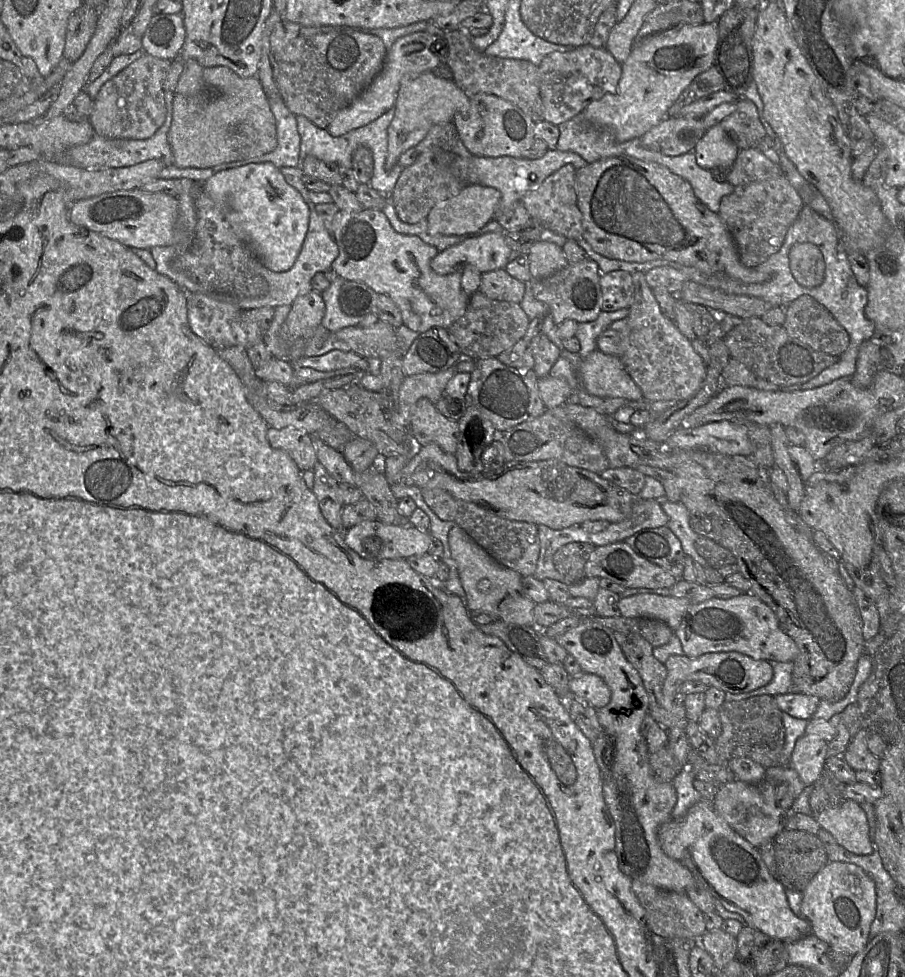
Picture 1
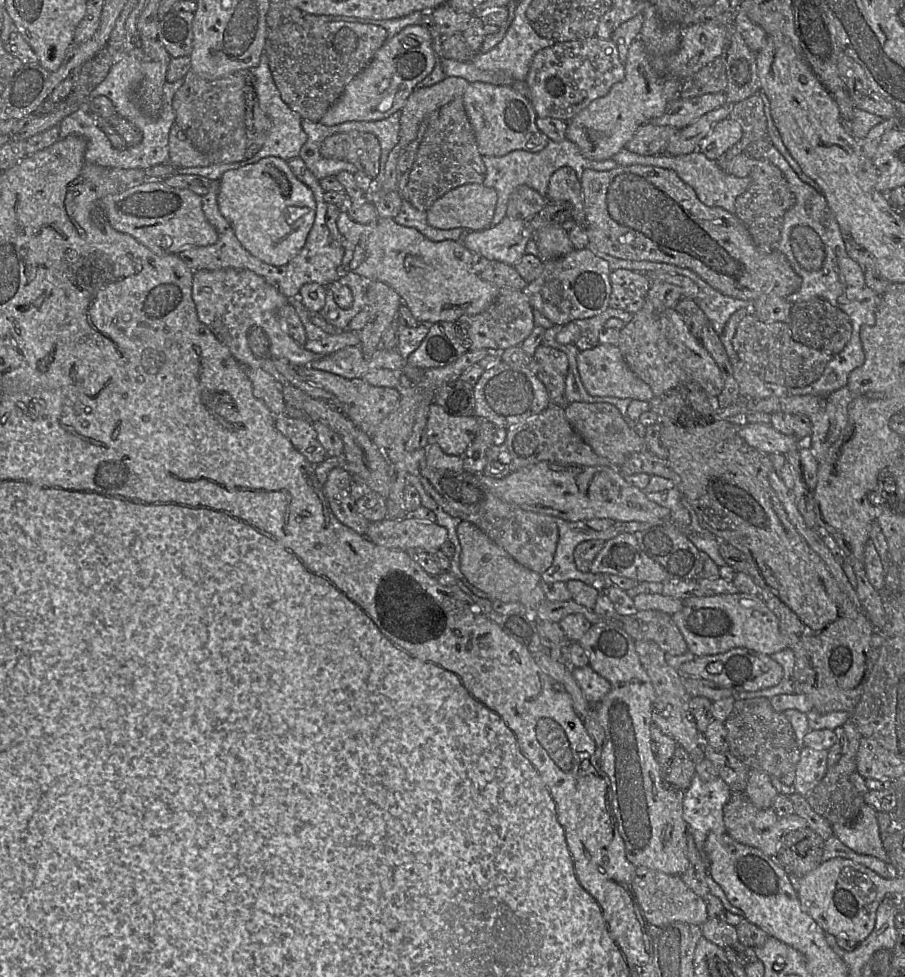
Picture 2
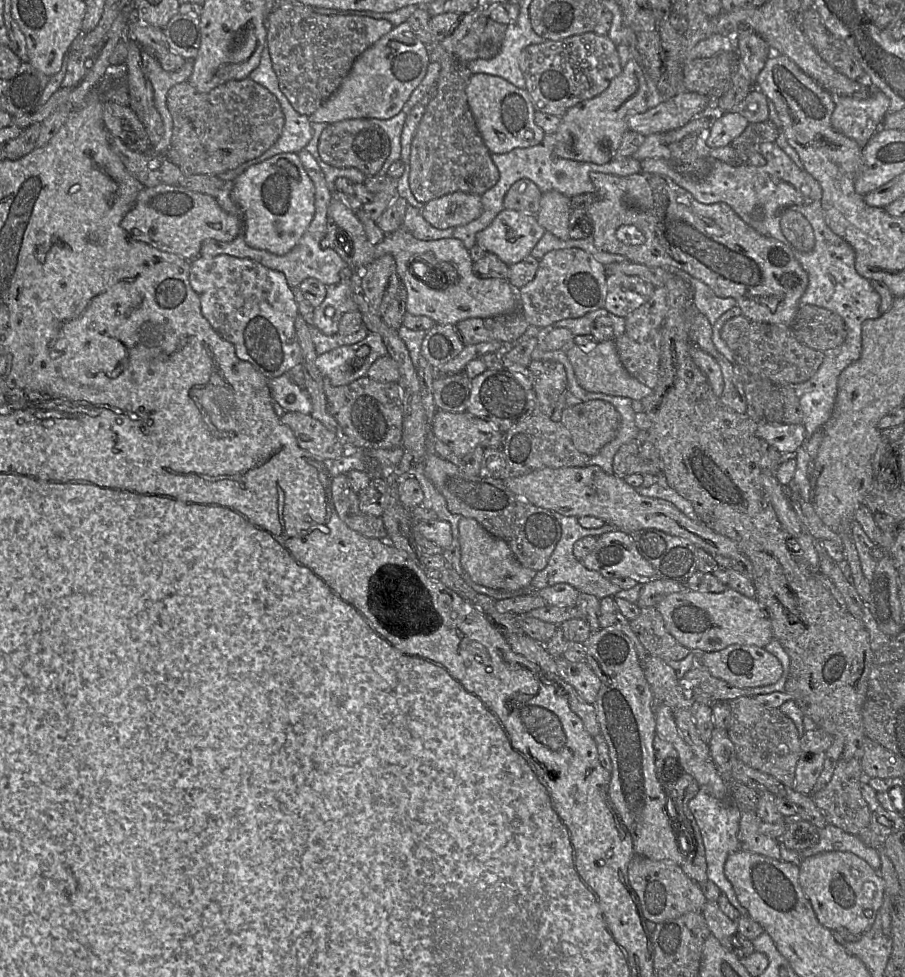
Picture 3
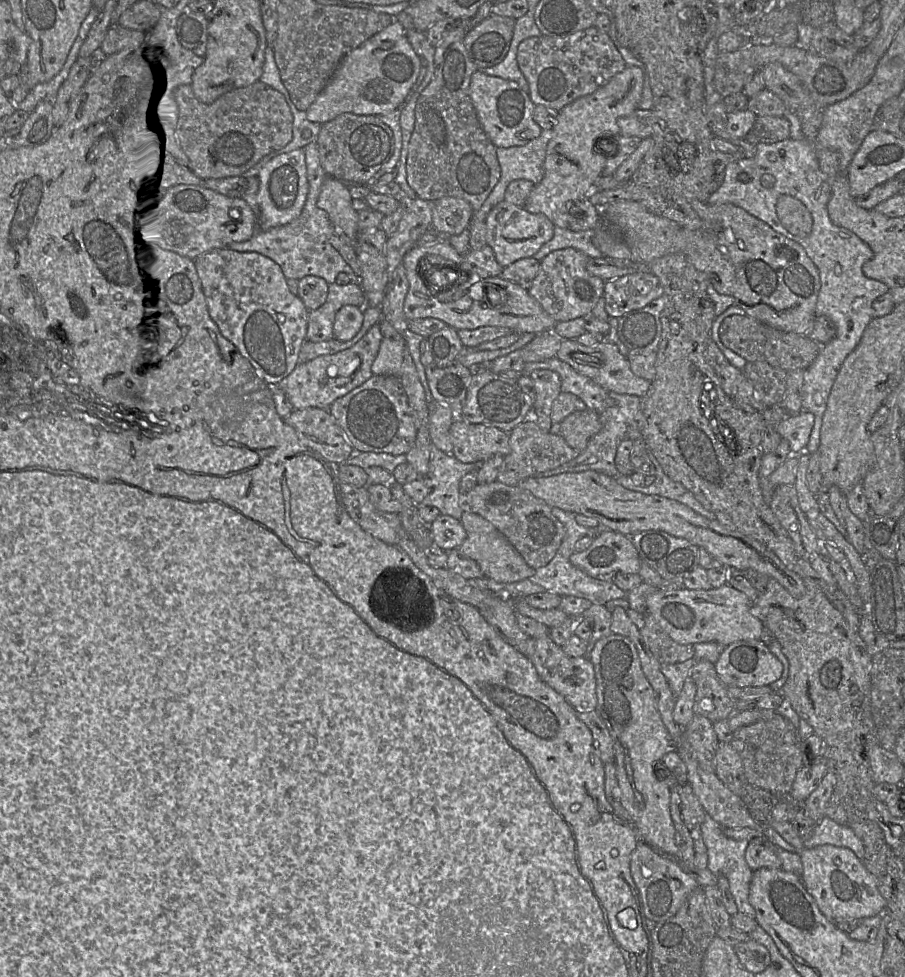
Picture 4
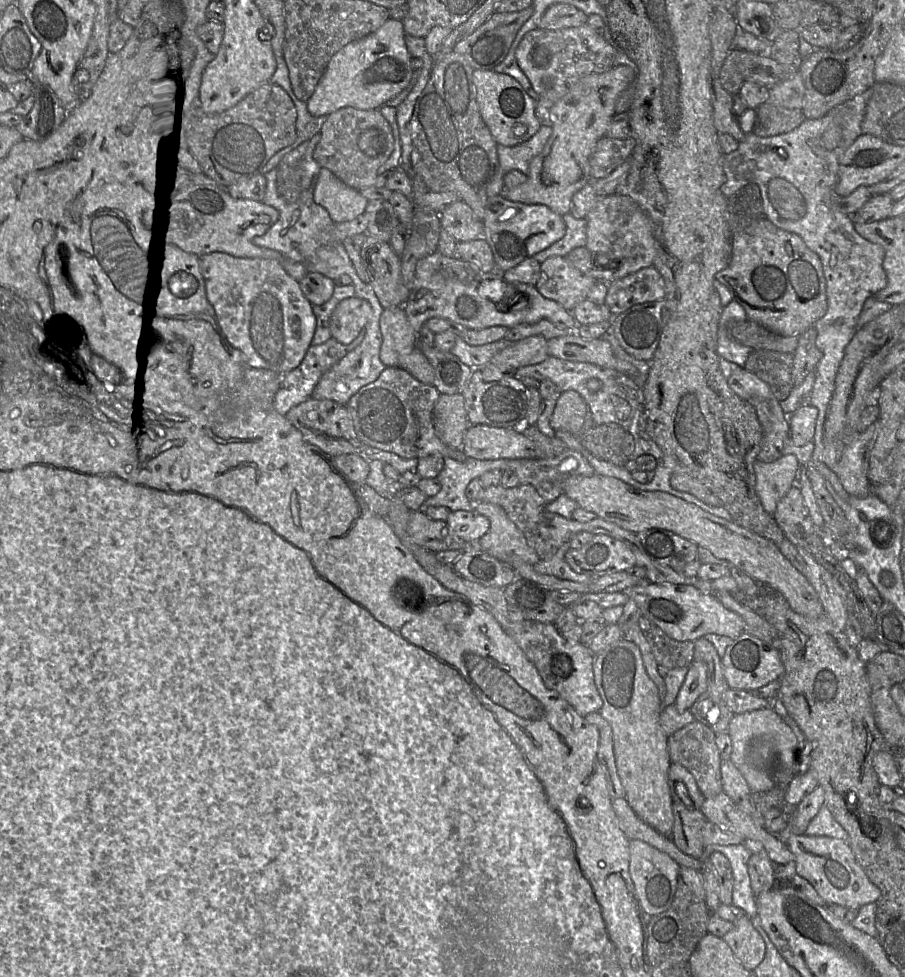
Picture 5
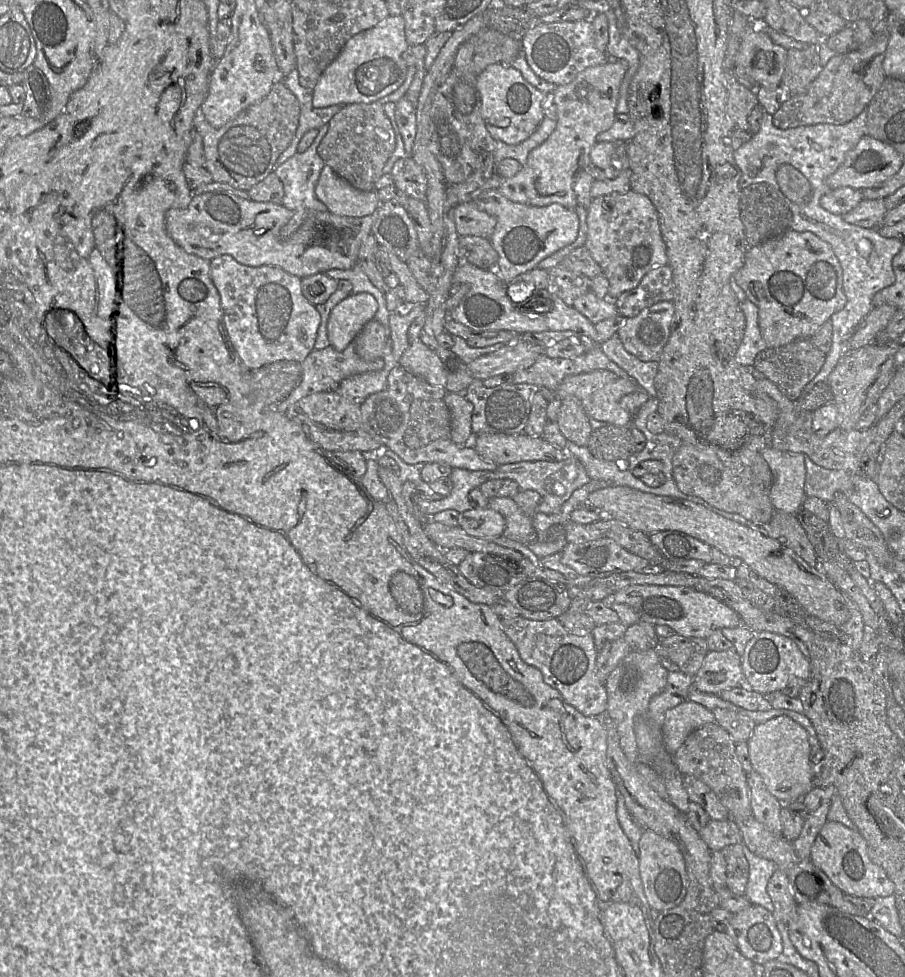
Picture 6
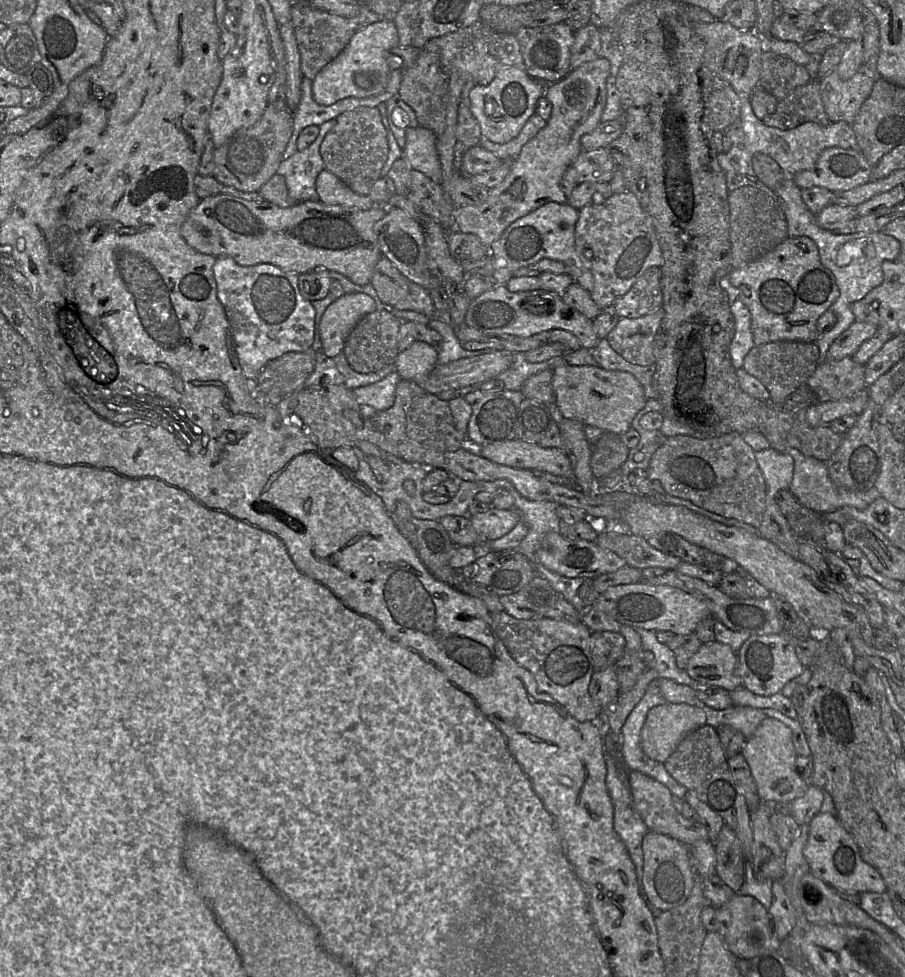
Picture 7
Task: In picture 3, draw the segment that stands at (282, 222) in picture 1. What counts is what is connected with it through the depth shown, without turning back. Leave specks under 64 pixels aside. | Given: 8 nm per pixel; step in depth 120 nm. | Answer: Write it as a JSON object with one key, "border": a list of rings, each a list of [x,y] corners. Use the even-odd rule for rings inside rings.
{"border":[[[281,153],[250,166],[233,181],[231,198],[242,210],[246,244],[279,256],[296,246],[315,214],[315,186],[297,153]]]}

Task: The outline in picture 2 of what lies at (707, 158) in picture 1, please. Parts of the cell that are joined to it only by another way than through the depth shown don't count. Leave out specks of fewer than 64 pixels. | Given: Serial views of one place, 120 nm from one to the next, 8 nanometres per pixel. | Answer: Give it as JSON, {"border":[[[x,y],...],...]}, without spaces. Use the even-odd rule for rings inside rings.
{"border":[[[729,117],[717,122],[710,133],[702,139],[697,150],[711,160],[717,160],[743,135],[741,126]]]}

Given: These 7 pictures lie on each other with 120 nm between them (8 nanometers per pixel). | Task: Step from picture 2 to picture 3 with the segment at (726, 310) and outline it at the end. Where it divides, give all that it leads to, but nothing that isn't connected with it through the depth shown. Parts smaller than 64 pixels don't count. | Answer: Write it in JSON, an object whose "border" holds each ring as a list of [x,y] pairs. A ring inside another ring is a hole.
{"border":[[[669,269],[674,276],[679,276],[690,284],[693,290],[693,303],[697,310],[704,314],[712,327],[718,319],[727,311],[738,306],[733,298],[720,298],[704,282],[694,279],[686,272],[680,269]]]}

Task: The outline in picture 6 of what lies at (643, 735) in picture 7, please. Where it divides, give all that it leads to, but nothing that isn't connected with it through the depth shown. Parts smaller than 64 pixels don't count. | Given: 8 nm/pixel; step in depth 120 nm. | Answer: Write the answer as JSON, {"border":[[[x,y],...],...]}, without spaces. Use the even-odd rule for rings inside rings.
{"border":[[[684,700],[664,714],[661,733],[665,750],[674,754],[692,731],[713,722],[712,711],[699,703]]]}

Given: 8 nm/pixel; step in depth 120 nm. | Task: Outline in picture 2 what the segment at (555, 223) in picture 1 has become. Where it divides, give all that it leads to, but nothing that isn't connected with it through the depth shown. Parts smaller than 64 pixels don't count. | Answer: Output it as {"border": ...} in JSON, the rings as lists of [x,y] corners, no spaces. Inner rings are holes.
{"border":[[[561,167],[552,174],[545,198],[547,202],[569,202],[572,205],[573,222],[576,225],[585,227],[583,191],[572,168]]]}

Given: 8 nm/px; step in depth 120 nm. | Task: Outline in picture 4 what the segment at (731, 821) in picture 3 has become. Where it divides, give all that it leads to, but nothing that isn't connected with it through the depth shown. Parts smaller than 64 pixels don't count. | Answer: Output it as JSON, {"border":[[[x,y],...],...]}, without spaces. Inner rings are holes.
{"border":[[[706,814],[706,817],[701,824],[701,836],[707,850],[707,869],[715,876],[724,876],[727,878],[729,890],[738,911],[750,916],[755,916],[755,910],[748,900],[750,882],[753,875],[753,871],[745,861],[745,851],[749,840],[736,840],[729,838],[725,835],[724,829],[725,828]]]}

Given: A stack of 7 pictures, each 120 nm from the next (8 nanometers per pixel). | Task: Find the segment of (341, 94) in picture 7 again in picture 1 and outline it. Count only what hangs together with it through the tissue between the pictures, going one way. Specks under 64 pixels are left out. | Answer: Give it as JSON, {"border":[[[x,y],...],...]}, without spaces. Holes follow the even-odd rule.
{"border":[[[426,31],[415,32],[398,38],[390,49],[387,50],[386,48],[386,58],[380,73],[348,107],[337,113],[326,128],[328,133],[338,137],[350,130],[367,125],[389,109],[394,108],[403,77],[416,77],[427,72],[433,72],[440,65],[434,48],[436,51],[433,37]]]}

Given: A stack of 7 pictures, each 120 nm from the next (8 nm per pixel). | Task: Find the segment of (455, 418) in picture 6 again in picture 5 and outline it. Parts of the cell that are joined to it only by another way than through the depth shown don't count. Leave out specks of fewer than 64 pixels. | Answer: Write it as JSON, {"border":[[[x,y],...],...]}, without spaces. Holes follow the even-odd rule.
{"border":[[[440,394],[433,409],[436,435],[448,447],[461,449],[469,427],[462,394]]]}

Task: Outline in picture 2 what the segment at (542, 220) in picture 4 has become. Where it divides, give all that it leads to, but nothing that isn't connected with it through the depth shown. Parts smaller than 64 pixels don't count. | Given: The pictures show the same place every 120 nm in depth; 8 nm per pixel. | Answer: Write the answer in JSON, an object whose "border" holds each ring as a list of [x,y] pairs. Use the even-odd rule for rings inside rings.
{"border":[[[504,217],[495,227],[467,232],[460,241],[471,253],[514,266],[525,254],[530,239],[528,220]]]}

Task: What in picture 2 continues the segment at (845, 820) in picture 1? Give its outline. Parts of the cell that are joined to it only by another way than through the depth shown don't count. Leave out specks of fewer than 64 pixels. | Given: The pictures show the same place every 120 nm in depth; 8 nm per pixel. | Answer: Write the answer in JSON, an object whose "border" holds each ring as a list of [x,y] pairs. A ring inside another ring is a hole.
{"border":[[[863,804],[857,819],[851,824],[833,824],[832,832],[845,846],[859,854],[874,856],[889,865],[889,857],[883,846],[876,811]]]}

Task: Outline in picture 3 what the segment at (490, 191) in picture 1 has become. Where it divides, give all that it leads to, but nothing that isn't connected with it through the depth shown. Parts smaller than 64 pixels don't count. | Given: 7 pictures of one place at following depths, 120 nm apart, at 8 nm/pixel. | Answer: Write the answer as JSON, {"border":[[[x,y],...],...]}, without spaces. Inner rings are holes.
{"border":[[[460,191],[453,192],[429,201],[421,211],[425,220],[433,227],[455,228],[481,215],[481,196]]]}

